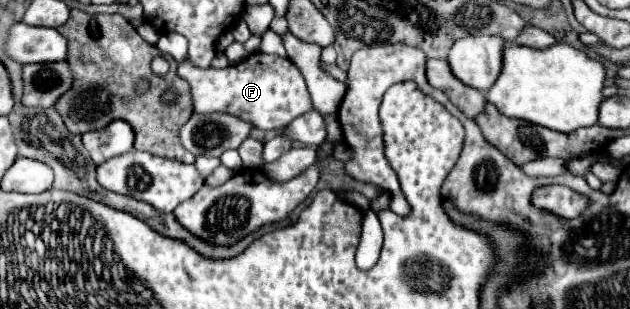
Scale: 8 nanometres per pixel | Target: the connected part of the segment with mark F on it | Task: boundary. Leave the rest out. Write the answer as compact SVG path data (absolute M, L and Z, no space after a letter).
M252 53L226 69L198 69L184 59L178 73L190 83L194 113L232 113L256 129L270 131L284 129L296 117L312 111L312 99L300 69L278 55Z

